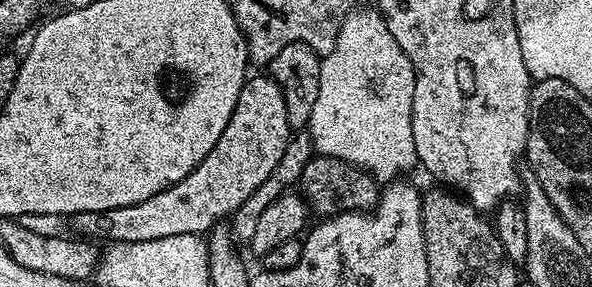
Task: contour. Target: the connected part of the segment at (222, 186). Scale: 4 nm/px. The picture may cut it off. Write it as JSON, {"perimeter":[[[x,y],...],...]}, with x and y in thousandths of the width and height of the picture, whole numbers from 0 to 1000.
{"perimeter":[[[444,251],[432,272],[431,261],[419,268],[400,334],[394,404],[387,404],[387,432],[380,432],[380,460],[373,460],[363,512],[319,613],[265,669],[252,697],[238,697],[238,711],[128,746],[125,812],[147,836],[169,829],[174,850],[279,836],[279,822],[314,815],[348,819],[348,801],[360,798],[375,760],[389,763],[397,732],[448,641],[454,599],[468,585],[468,557],[475,557],[475,530],[481,530],[493,463],[481,404],[481,334],[475,334],[465,275]]]}

